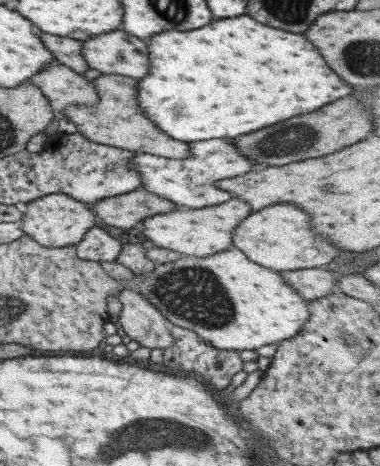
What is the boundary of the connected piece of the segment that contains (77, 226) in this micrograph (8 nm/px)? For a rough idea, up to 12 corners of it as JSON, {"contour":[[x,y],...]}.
{"contour":[[63,193],[25,204],[19,226],[47,248],[95,225],[91,204]]}

